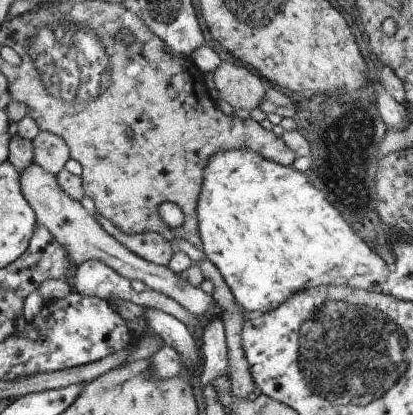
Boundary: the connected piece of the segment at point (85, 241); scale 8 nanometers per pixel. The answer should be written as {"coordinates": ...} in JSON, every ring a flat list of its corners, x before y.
{"coordinates":[[32,162,31,166,27,166,25,170,19,172,19,184,23,198,27,200,35,213,36,224,51,234,53,240,65,250,67,260,71,264,77,266,86,260,97,260,128,281,137,279,143,282,146,289,165,294,167,298,175,300,179,306,196,317,205,316,211,310,214,302,211,295,202,292,199,287,193,288,191,284,183,282,168,267,141,260,139,256,135,256,133,252,119,244,97,224,95,219,81,206,80,201,73,200,59,188,56,175,45,172,43,168,39,168,35,162]]}

